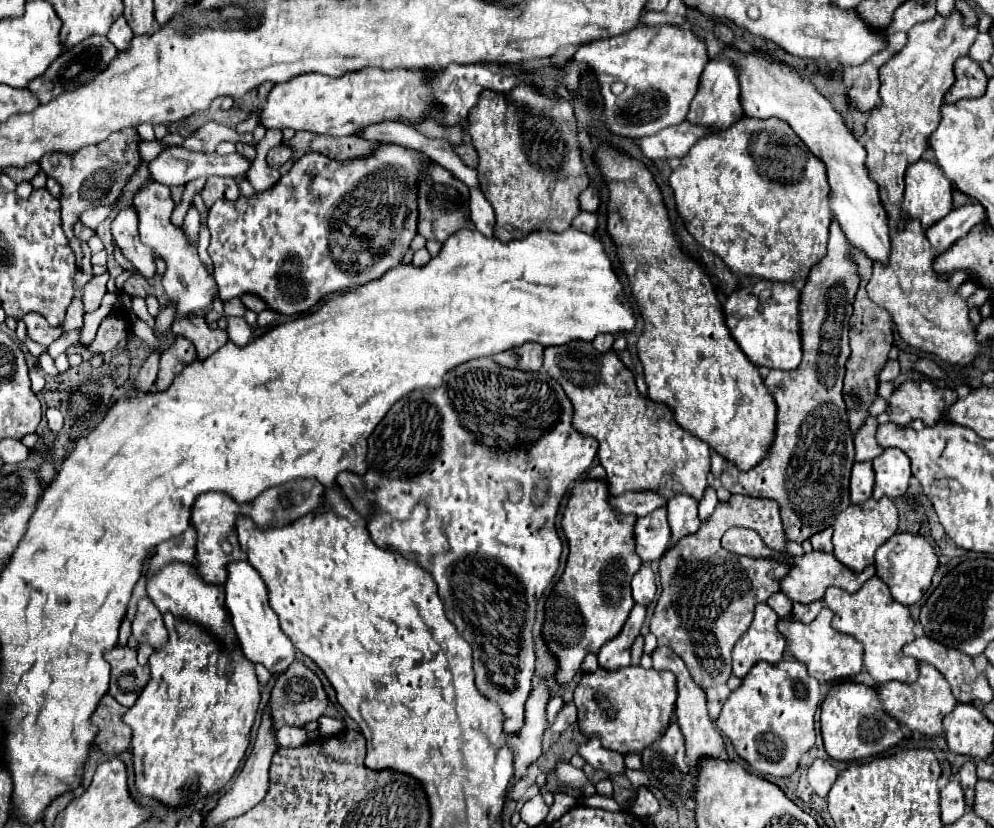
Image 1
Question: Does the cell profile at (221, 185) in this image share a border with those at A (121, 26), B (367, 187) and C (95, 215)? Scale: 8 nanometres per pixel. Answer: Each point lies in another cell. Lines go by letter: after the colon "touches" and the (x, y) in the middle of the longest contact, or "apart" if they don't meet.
A: apart
B: touches (224, 198)
C: apart

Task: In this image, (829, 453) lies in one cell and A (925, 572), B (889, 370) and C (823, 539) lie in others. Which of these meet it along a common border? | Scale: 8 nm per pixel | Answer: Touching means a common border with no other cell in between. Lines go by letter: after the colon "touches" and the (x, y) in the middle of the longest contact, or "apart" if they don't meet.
A: apart
B: apart
C: touches (819, 530)

